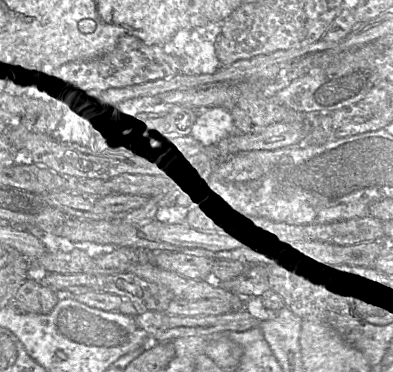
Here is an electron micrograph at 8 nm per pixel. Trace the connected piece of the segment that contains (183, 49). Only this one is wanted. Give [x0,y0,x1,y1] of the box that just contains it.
[163,22,222,75]

